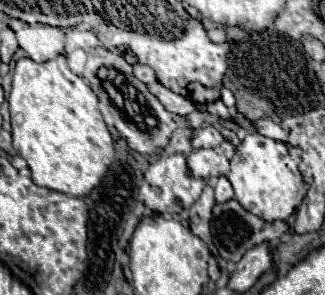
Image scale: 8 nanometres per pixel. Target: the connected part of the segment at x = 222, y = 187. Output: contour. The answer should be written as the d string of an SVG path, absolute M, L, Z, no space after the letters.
M220 176L216 182L216 202L228 202L234 198L234 190L230 186L230 182L226 180L226 176Z

